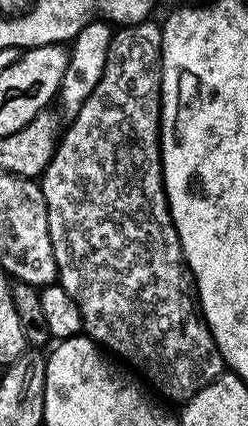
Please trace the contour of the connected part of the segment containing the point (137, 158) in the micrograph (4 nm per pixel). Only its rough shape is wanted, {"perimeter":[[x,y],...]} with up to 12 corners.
{"perimeter":[[161,26],[114,30],[39,182],[84,334],[188,401],[223,360],[161,180]]}

